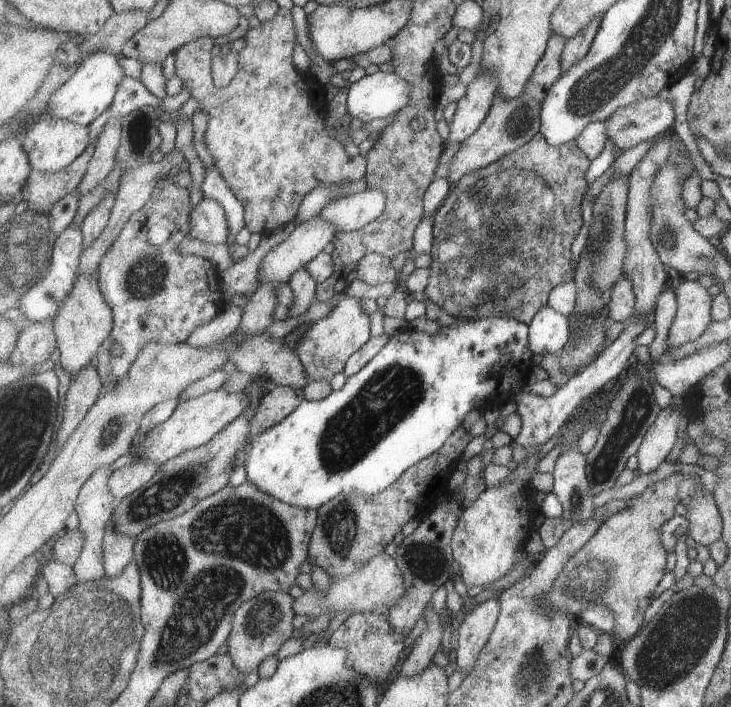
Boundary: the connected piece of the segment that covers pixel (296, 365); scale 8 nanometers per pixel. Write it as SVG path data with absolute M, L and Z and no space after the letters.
M267 334L247 338L237 346L235 354L231 356L231 361L241 372L255 377L267 376L277 385L293 387L295 390L304 389L312 381L305 372L303 362L299 360L294 348L289 346L285 338L272 338Z

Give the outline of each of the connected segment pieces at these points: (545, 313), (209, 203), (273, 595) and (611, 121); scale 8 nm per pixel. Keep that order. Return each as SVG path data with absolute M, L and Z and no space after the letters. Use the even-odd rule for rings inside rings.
M547 306L541 309L530 322L529 350L533 354L559 354L571 340L571 322L569 316Z
M203 197L192 210L190 237L207 243L227 244L231 230L225 208L213 198Z
M265 591L259 597L244 602L237 610L233 620L233 630L228 638L228 654L233 659L237 670L243 674L258 672L261 663L266 658L277 656L279 650L287 642L295 628L293 628L293 596L284 592Z
M660 97L643 99L620 108L607 120L607 136L615 146L629 150L673 129L675 104Z

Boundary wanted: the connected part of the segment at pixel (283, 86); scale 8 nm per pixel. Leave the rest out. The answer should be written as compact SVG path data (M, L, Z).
M280 8L279 14L273 20L259 22L255 27L248 26L242 39L246 46L238 52L240 69L226 87L215 86L213 82L211 60L215 40L211 36L191 41L177 50L175 74L183 80L185 86L191 88L191 96L199 100L200 108L211 116L206 143L217 160L215 167L219 168L231 190L245 206L246 227L252 233L266 236L293 222L303 198L317 186L338 185L349 180L359 181L366 178L368 160L366 156L349 156L341 141L335 140L325 130L325 96L321 102L319 92L313 92L311 84L299 72L294 61L297 32L290 9Z

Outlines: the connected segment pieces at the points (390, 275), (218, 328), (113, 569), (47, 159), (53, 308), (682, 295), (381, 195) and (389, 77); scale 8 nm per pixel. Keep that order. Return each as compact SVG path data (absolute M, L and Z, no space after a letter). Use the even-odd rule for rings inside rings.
M379 253L366 254L357 268L357 278L371 286L377 284L395 283L397 270L391 264L391 258Z
M226 304L220 313L209 324L200 326L187 339L193 348L215 346L221 340L232 336L243 320L244 307Z
M109 525L104 536L104 563L106 577L117 578L136 560L136 539L119 534L115 525Z
M46 116L31 125L21 141L28 151L32 168L38 171L56 173L75 162L88 149L92 142L90 127L70 120Z
M69 226L63 234L58 235L56 245L54 246L51 270L49 274L31 290L26 291L19 304L19 311L22 313L23 323L43 322L43 320L54 320L63 306L63 302L75 288L75 280L79 276L81 256L86 249L84 245L84 234L80 226Z
M687 277L674 287L679 302L678 311L669 332L670 348L677 348L699 340L712 325L712 306L714 298L701 284Z
M367 188L359 193L352 193L345 198L332 200L321 210L323 220L337 226L338 232L361 230L370 222L377 220L388 205L385 192Z
M377 71L347 85L346 94L350 116L364 123L400 113L409 104L413 88L397 72Z

